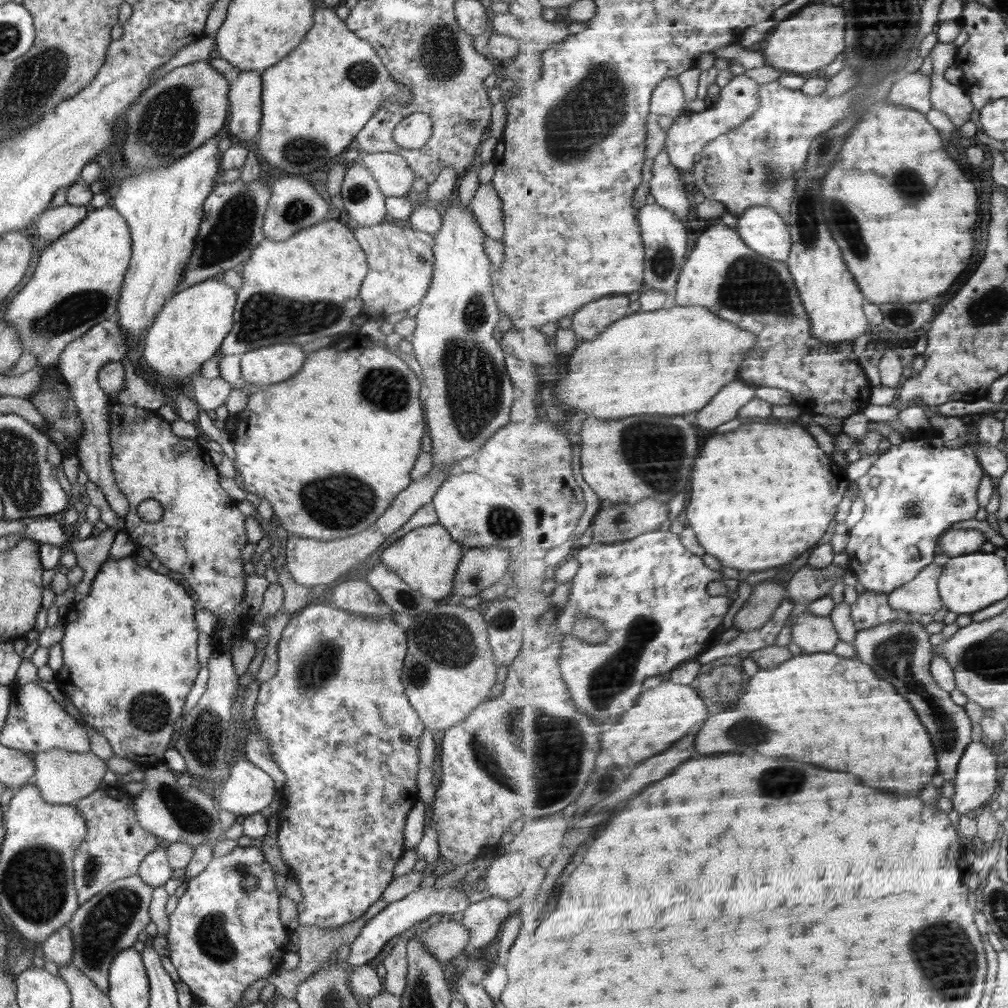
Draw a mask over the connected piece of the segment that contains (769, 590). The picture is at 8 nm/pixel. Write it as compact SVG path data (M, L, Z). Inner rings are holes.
M783 580L766 581L753 588L752 595L737 613L735 628L742 633L764 627L772 620L777 608L788 599L789 588L782 586Z

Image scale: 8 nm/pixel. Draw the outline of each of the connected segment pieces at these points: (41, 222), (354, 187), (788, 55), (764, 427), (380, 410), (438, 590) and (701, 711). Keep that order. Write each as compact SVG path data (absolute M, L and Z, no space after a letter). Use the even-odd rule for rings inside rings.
M64 204L46 210L38 220L38 236L44 238L47 243L54 242L65 232L72 230L84 217L88 216L88 210L84 206Z
M360 163L348 165L340 195L350 219L360 227L380 224L387 214L386 197L368 168Z
M813 4L782 22L767 38L763 51L768 65L790 73L822 73L847 50L847 9L843 5Z
M783 421L777 424L764 424L764 422L756 422L756 424L746 424L742 428L738 428L736 432L728 432L722 436L712 438L704 452L702 458L696 464L696 474L694 474L694 498L692 504L688 508L688 512L684 512L686 517L692 518L690 524L692 528L698 532L700 542L706 546L706 550L714 556L718 556L726 566L732 568L740 568L740 570L752 570L752 572L762 572L768 568L778 568L784 566L788 562L794 563L802 554L806 554L810 548L814 548L816 544L820 544L820 540L826 536L826 532L830 530L836 514L838 514L838 506L844 500L848 488L850 488L852 481L846 468L840 466L835 459L833 459L826 450L824 450L818 440L810 434L807 426L797 426L793 422Z
M339 341L322 348L322 352L312 352L306 356L304 364L300 367L300 372L293 374L288 380L283 380L282 382L276 384L270 384L260 387L255 393L252 393L248 397L247 405L244 410L241 410L233 418L235 419L236 428L232 432L232 438L234 442L234 450L236 453L236 459L234 460L235 468L237 469L237 474L242 478L244 486L248 489L248 492L256 494L260 499L266 500L271 504L274 514L278 516L280 526L286 530L288 537L297 536L298 538L315 538L320 540L334 540L346 538L347 536L352 536L353 534L358 534L362 530L366 530L369 526L372 526L378 517L392 504L392 501L396 498L396 495L400 491L403 491L411 483L411 470L414 468L414 463L416 462L417 456L421 453L421 442L424 432L428 432L427 426L424 424L424 412L422 412L423 403L420 401L420 379L416 376L414 372L414 367L407 365L404 360L401 360L389 351L386 347L381 347L380 345L373 344L372 346L364 347L361 344L358 346L342 346Z
M438 522L415 528L395 540L382 552L380 563L433 604L447 601L452 595L452 580L464 552L465 547L456 542Z
M669 680L642 694L638 704L624 715L624 720L604 734L604 748L610 750L618 766L635 769L645 760L672 748L711 715L707 700L693 685L676 684Z

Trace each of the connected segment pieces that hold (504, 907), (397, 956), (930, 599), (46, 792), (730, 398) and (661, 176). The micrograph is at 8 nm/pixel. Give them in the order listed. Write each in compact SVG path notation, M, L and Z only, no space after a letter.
M488 897L476 903L470 903L462 916L462 926L468 930L469 941L466 952L486 946L496 938L501 924L509 917L509 901Z
M401 933L400 940L394 945L390 955L381 963L386 968L386 977L382 979L383 990L394 996L402 996L407 985L407 942L410 936Z
M932 564L920 573L912 583L890 593L891 605L916 615L936 614L945 607L940 590L940 580L945 567Z
M63 748L41 750L30 755L36 770L32 779L34 785L39 788L41 797L50 804L69 804L75 806L85 796L98 790L106 774L107 764L105 760L90 752L70 752Z
M736 380L736 384L728 384L728 388L724 388L724 392L720 392L720 396L708 408L699 411L693 421L706 430L714 430L728 420L734 420L746 404L758 398L757 389L755 385Z
M663 151L656 159L651 194L656 198L656 202L672 210L680 220L686 222L692 202L688 197L686 182L682 180L682 173L672 162L671 156Z

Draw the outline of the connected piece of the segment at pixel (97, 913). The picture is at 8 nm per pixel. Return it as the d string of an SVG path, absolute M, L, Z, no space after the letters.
M138 875L115 880L104 890L92 896L76 909L70 927L74 950L72 964L76 965L102 991L109 989L109 971L112 959L121 951L133 948L136 940L142 938L150 924L149 906L153 886L146 884Z

